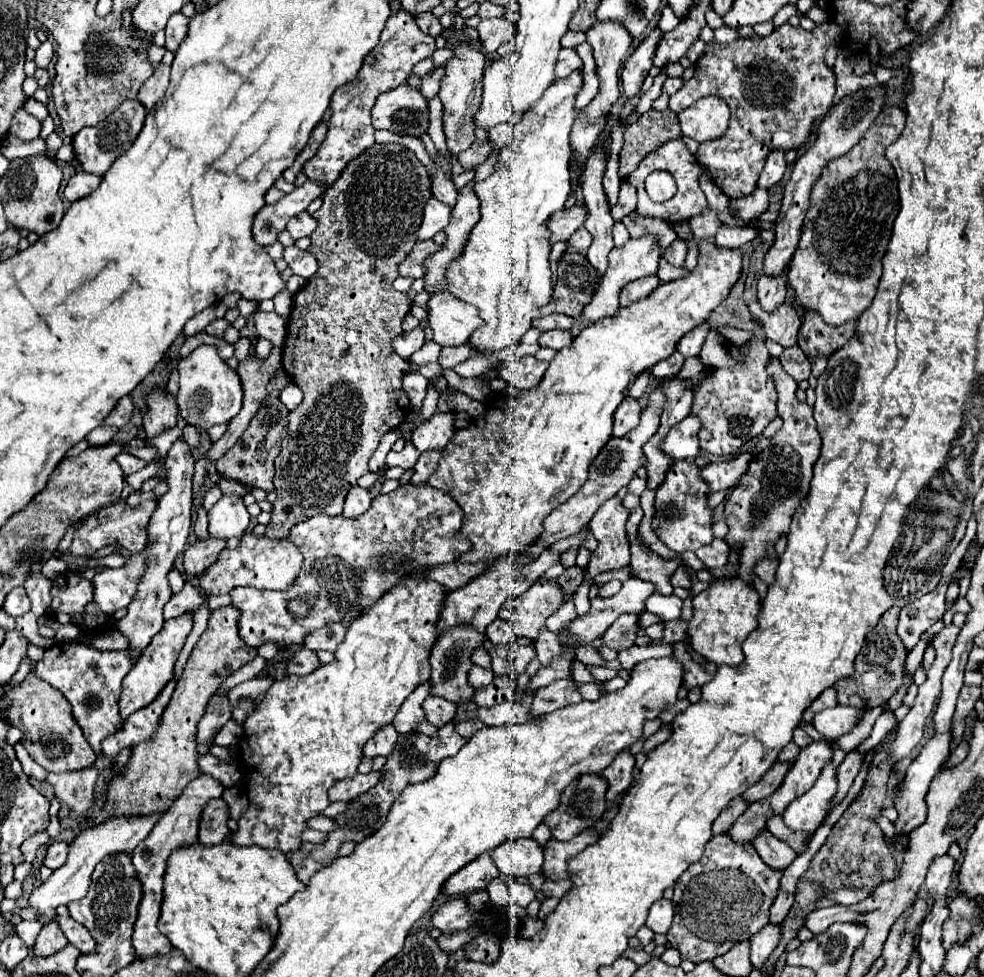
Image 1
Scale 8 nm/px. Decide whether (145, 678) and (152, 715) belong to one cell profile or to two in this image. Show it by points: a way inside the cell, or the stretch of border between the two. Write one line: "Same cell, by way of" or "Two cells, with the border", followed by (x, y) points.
Two cells, with the border (125, 719), (136, 711), (142, 710), (142, 707), (147, 707), (150, 703), (153, 703), (158, 698), (158, 695), (162, 693), (163, 688), (173, 680)

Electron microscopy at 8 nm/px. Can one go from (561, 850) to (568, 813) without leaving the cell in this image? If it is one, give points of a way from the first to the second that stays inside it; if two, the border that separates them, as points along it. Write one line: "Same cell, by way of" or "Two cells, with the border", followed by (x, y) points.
Two cells, with the border (552, 837), (560, 841), (569, 841), (582, 833), (582, 831), (593, 827)

